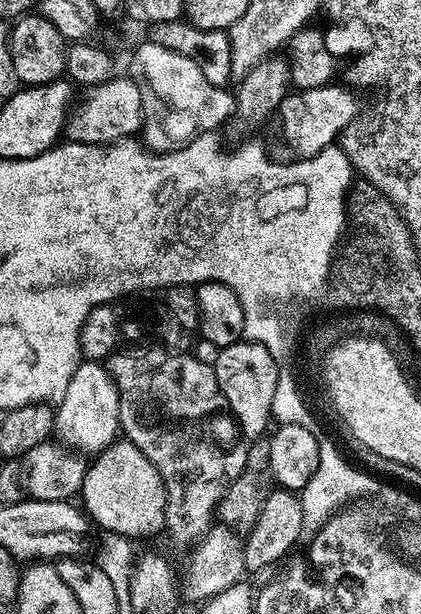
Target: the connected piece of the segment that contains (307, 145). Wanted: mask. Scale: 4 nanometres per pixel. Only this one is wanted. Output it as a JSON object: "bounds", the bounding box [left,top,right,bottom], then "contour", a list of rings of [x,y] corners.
{"bounds":[278,82,362,158],"contour":[[[333,82],[314,90],[301,88],[289,91],[287,98],[280,104],[278,117],[284,123],[284,140],[289,150],[303,158],[316,156],[322,149],[329,147],[344,128],[356,119],[361,108],[362,104],[356,101],[350,89],[343,88],[340,82]]]}

